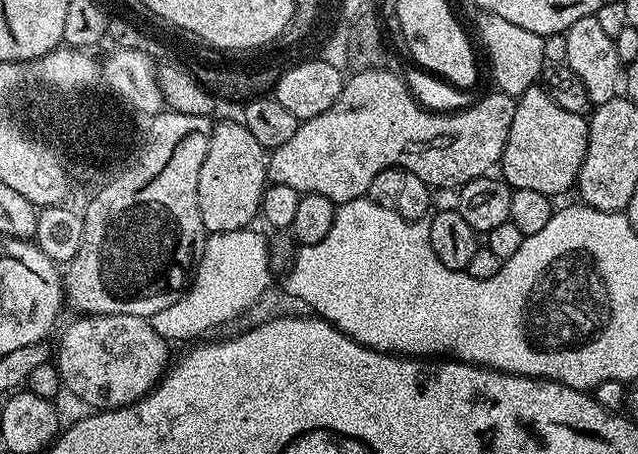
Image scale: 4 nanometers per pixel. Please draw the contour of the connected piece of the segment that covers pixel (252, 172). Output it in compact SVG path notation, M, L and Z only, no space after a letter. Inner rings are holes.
M225 120L212 125L209 136L206 157L203 159L202 169L198 176L199 214L203 218L206 233L214 232L239 232L250 227L254 219L258 219L261 211L261 199L267 187L267 149L259 146L247 130L244 122L237 124L233 120Z

